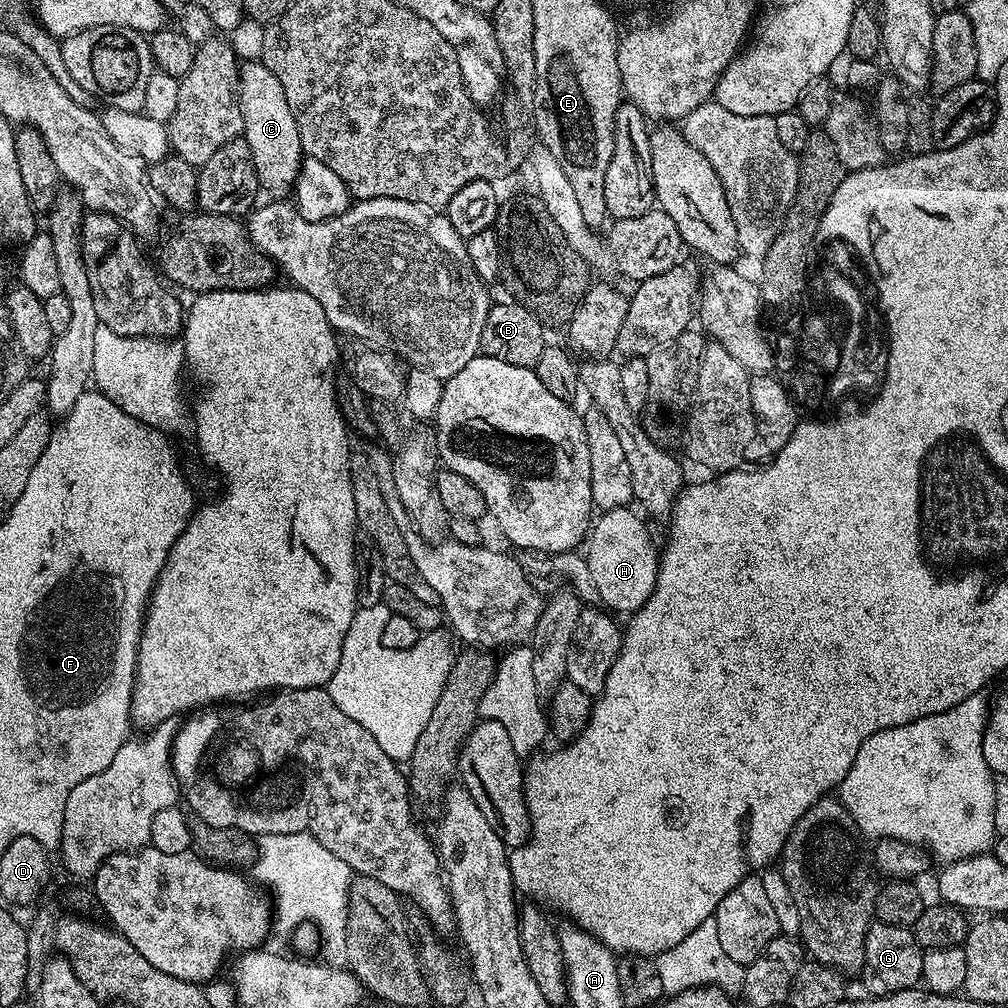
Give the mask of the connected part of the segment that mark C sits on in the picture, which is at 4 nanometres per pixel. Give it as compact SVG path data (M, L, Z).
M259 59L249 64L241 63L239 69L238 95L240 113L244 115L242 138L249 144L259 187L264 192L291 193L305 155L302 138L298 138L298 122L294 122L290 102L286 102L286 94L282 90L282 82L278 82L278 78L274 78L274 74Z

